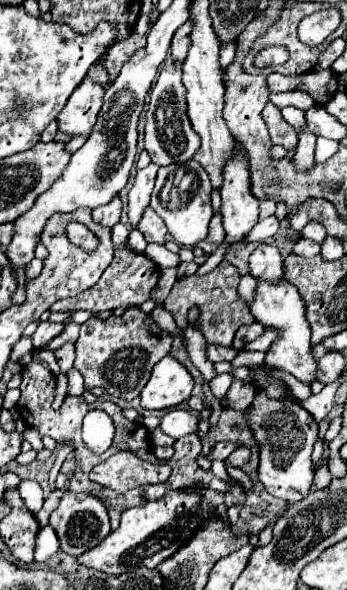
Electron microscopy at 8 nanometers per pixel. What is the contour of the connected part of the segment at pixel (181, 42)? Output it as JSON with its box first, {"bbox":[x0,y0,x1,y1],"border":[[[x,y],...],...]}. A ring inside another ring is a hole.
{"bbox":[170,21,190,63],"border":[[[186,21],[182,27],[178,27],[178,31],[172,37],[170,53],[172,53],[172,57],[174,57],[176,63],[180,63],[182,59],[186,59],[186,51],[188,51],[188,45],[190,45],[188,33],[190,33],[190,21]]]}

